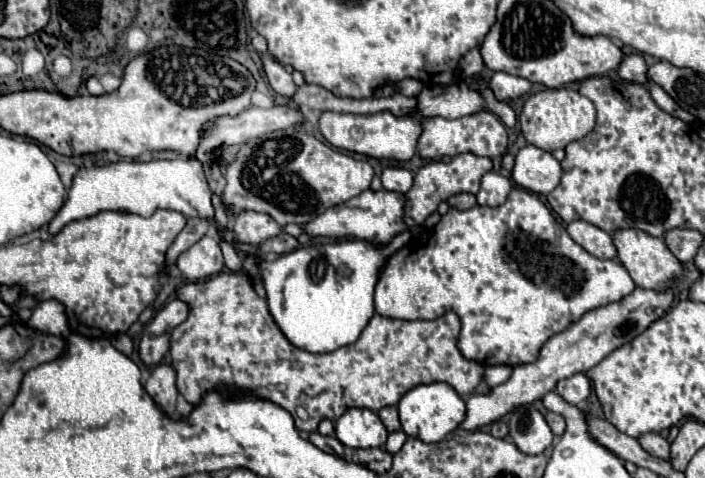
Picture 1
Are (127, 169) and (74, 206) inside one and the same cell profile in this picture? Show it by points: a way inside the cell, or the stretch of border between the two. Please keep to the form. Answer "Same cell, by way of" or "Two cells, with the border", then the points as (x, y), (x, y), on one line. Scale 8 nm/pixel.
Same cell, by way of (102, 188)

